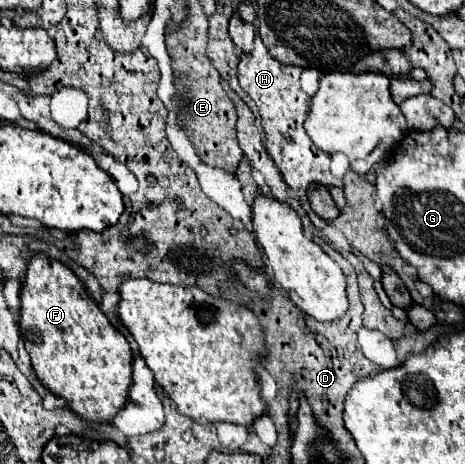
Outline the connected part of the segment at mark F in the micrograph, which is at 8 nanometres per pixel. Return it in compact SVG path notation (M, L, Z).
M34 255L28 263L20 289L20 333L30 355L38 379L58 397L68 401L68 407L86 421L112 421L124 407L132 385L132 351L126 337L108 321L100 305L86 293L82 281L64 263L52 261L46 255Z

